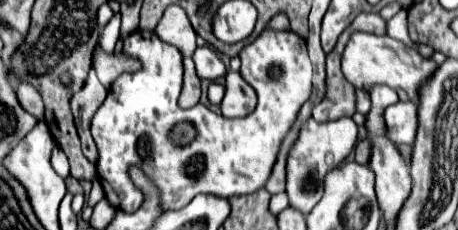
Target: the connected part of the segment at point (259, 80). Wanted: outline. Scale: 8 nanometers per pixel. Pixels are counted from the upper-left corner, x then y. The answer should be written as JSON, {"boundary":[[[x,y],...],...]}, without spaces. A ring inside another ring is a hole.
{"boundary":[[[264,29],[252,43],[248,43],[240,51],[240,61],[242,61],[240,75],[258,93],[256,109],[250,115],[240,117],[240,119],[224,119],[222,115],[212,113],[202,103],[194,105],[192,109],[178,107],[178,95],[182,89],[182,53],[174,45],[160,41],[156,33],[134,31],[132,35],[126,37],[124,51],[128,55],[138,57],[142,61],[142,69],[136,73],[122,73],[112,83],[108,97],[96,111],[96,115],[92,119],[92,127],[90,127],[94,143],[98,147],[96,171],[100,175],[100,183],[104,187],[106,199],[112,207],[122,209],[126,213],[134,213],[144,203],[142,189],[138,189],[128,175],[130,167],[140,167],[146,173],[146,177],[150,177],[150,181],[162,193],[162,209],[164,211],[182,209],[198,193],[210,193],[216,197],[232,197],[232,195],[248,195],[248,193],[254,193],[256,189],[264,187],[264,181],[268,181],[268,173],[272,171],[272,165],[276,161],[276,155],[278,155],[284,135],[288,133],[290,125],[294,123],[296,113],[302,107],[302,103],[312,93],[312,65],[310,65],[308,51],[306,51],[302,37],[298,37],[292,31]],[[272,67],[278,67],[280,73],[272,75],[272,71],[270,71]],[[180,119],[192,121],[198,129],[196,141],[192,141],[192,145],[188,145],[188,147],[176,147],[168,139],[168,131]]]}

